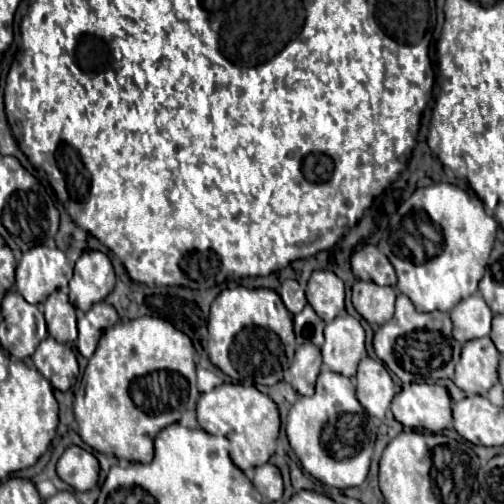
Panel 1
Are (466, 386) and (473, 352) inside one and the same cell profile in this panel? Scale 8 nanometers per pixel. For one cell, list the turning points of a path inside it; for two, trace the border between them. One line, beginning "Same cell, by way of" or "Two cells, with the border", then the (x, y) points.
Same cell, by way of (464, 380)

